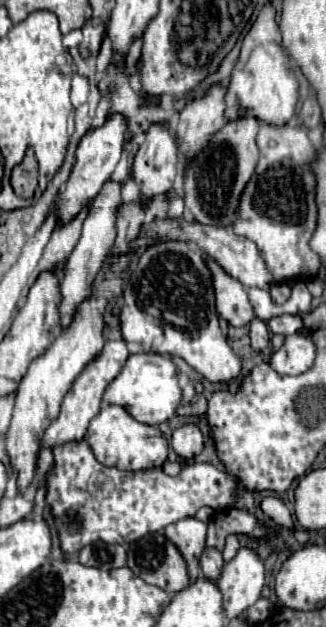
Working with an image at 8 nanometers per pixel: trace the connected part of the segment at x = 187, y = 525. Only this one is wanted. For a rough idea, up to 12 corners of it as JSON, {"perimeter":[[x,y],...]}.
{"perimeter":[[195,517],[167,525],[165,535],[199,575],[207,523]]}

